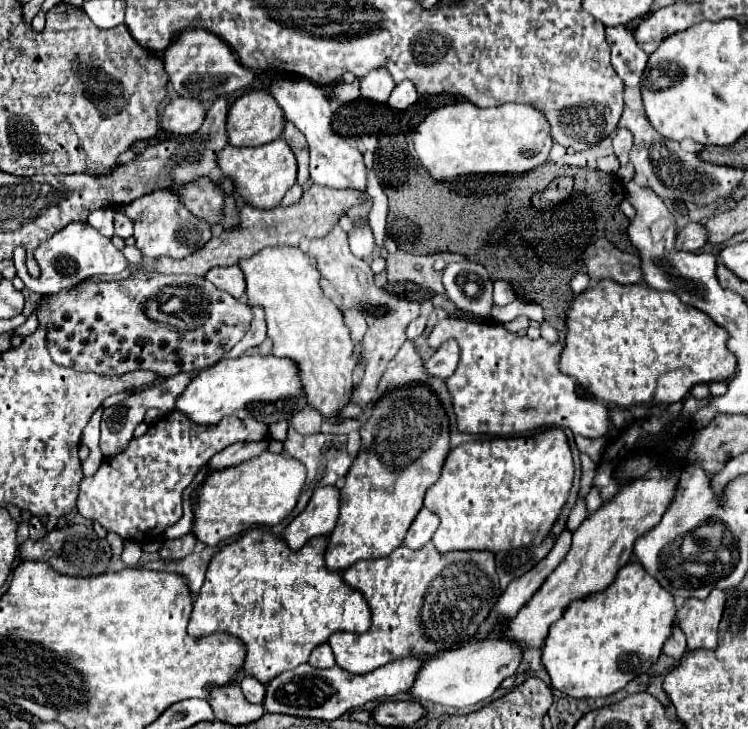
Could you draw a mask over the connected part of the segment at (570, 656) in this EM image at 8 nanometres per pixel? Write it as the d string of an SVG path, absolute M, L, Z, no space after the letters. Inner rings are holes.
M628 562L624 568L620 568L616 580L606 590L590 594L582 600L574 600L566 606L562 618L550 626L542 650L542 662L552 678L552 686L564 694L572 698L610 696L624 688L630 680L634 680L638 668L640 674L650 670L650 666L658 660L662 652L662 644L672 636L674 622L676 606L672 594L662 588L654 578L650 578L640 562Z

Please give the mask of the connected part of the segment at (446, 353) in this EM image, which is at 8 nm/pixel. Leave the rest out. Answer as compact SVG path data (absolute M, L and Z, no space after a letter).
M446 340L446 344L442 344L438 352L426 362L426 370L430 376L448 378L456 370L458 360L460 360L460 348L456 340Z

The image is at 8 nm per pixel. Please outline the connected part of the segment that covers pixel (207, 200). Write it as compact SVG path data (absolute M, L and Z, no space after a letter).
M196 178L186 186L176 186L174 192L182 196L184 206L204 218L212 228L220 224L220 214L224 206L224 194L210 178Z

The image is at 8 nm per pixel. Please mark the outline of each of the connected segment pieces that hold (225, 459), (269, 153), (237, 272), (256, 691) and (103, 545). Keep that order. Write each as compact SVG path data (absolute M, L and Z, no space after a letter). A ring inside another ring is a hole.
M268 438L260 440L260 442L238 442L228 446L226 450L214 454L214 458L208 464L208 470L220 470L224 466L234 466L240 462L246 462L258 454L262 454L268 448Z
M282 138L258 148L238 148L228 144L218 154L218 166L224 176L232 180L242 198L254 208L276 208L284 194L296 184L296 158Z
M220 266L220 268L212 268L208 270L208 274L204 276L208 282L212 282L218 290L224 290L236 298L242 298L246 292L246 284L244 284L244 274L238 266Z
M244 676L242 682L240 682L240 688L242 688L242 692L244 692L244 696L246 696L248 702L252 702L252 704L262 704L264 694L266 694L266 688L264 688L262 682L258 682L258 680L252 678L252 676Z
M64 526L48 532L42 540L28 540L20 546L22 560L42 560L68 576L96 576L108 570L110 544L106 538L98 538L90 526Z

